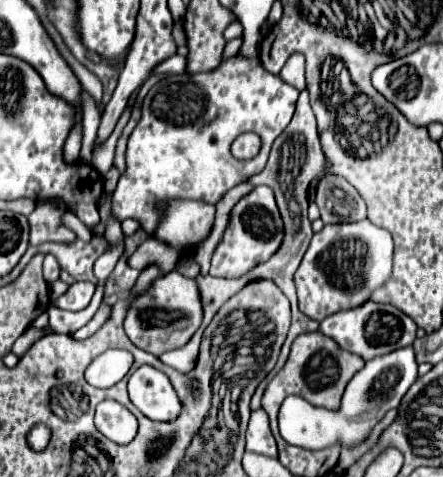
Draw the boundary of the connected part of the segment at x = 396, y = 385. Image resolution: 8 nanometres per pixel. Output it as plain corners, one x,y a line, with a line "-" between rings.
411,345
387,355
375,357
367,361
365,367
349,381
339,411
315,407
297,395
287,397
279,411
281,437
287,443
303,447
303,449
325,449
333,443
341,443
341,445
359,443
369,435
371,427
389,409
399,407
403,395
415,383
415,379
417,379
417,361
415,361
415,351

